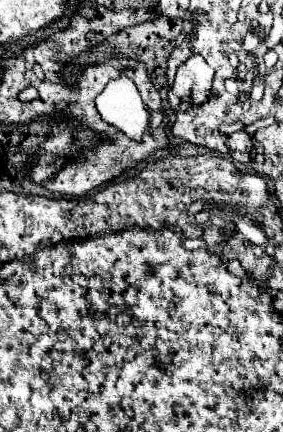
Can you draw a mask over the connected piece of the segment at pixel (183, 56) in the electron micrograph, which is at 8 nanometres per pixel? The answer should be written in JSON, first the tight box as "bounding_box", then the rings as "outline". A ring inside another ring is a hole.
{"bounding_box":[167,46,189,84],"outline":[[[179,46],[179,48],[173,50],[173,54],[169,56],[169,60],[167,60],[167,80],[169,80],[169,84],[171,84],[173,78],[175,78],[177,66],[183,64],[183,62],[187,60],[187,56],[189,56],[189,50],[187,50],[185,46]]]}

